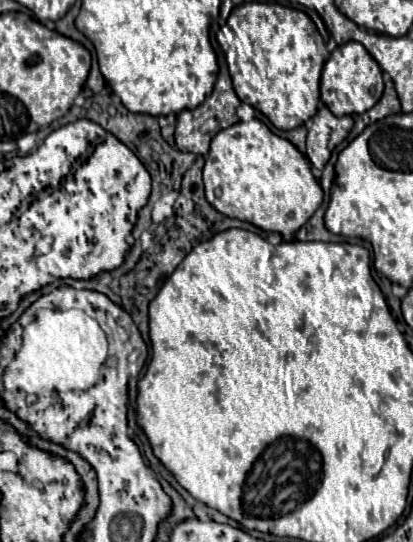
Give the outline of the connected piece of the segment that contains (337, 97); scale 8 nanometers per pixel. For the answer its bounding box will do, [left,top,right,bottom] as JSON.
[321,41,383,115]

